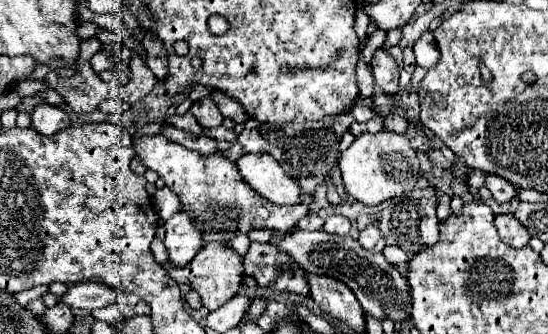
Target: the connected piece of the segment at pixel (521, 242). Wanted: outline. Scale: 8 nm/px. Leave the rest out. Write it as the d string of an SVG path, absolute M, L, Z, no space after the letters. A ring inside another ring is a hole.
M497 215L495 227L499 229L499 235L507 245L511 245L515 249L529 245L531 235L525 231L525 227L521 227L521 223L517 223L517 219L513 215Z

